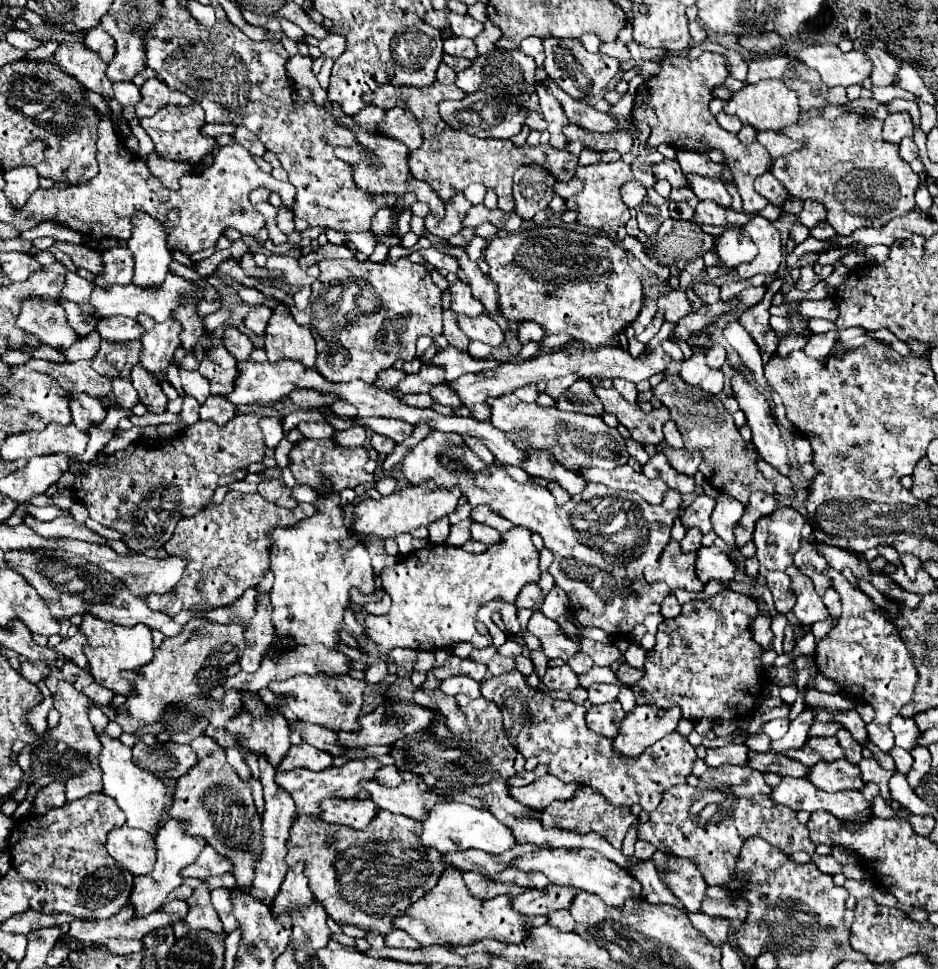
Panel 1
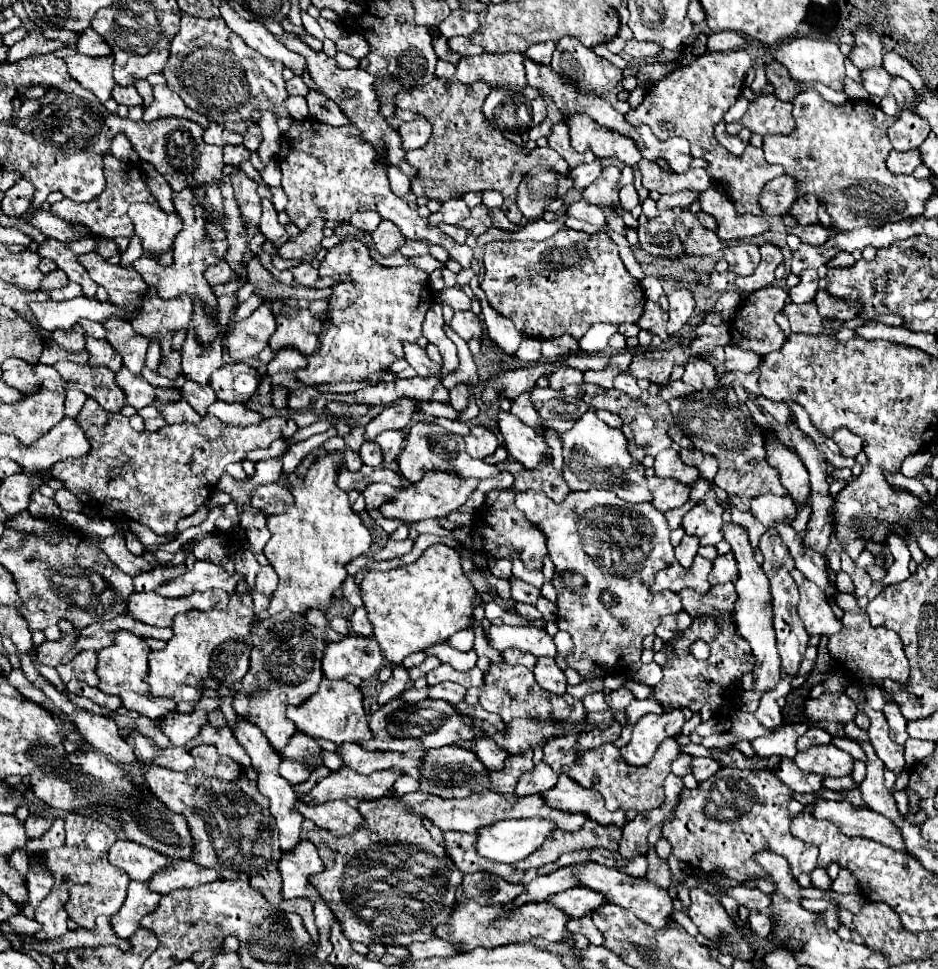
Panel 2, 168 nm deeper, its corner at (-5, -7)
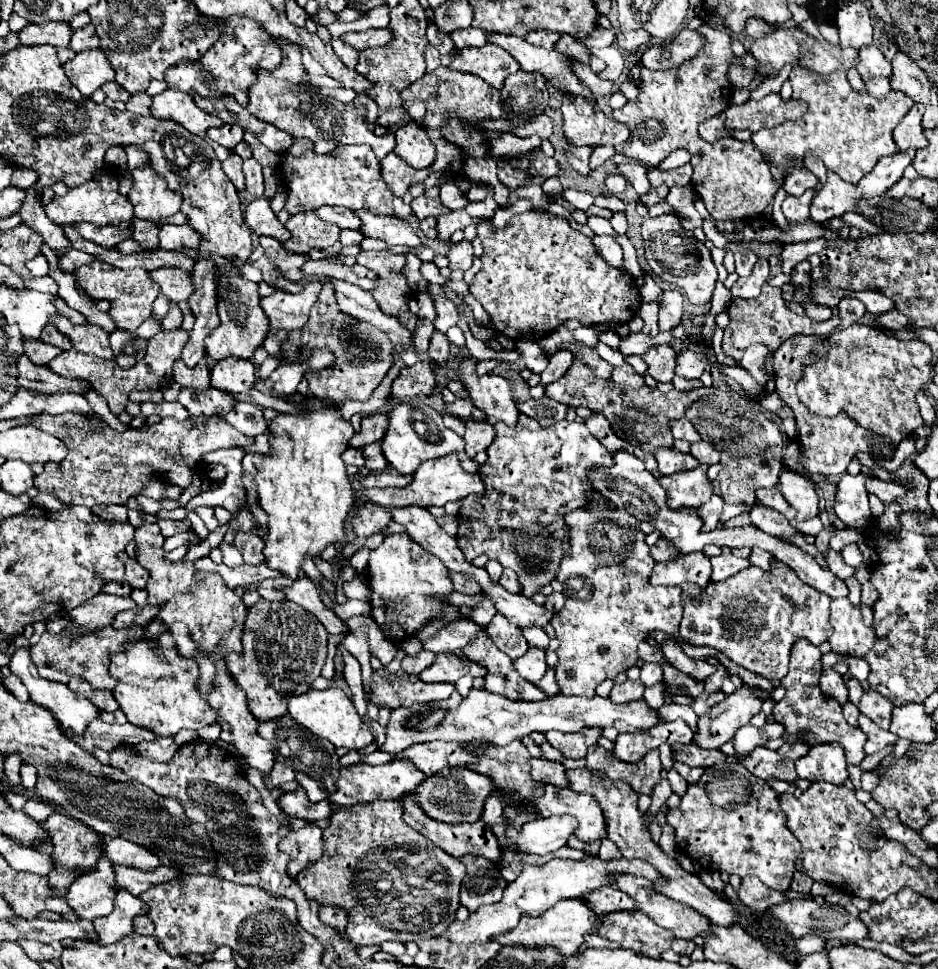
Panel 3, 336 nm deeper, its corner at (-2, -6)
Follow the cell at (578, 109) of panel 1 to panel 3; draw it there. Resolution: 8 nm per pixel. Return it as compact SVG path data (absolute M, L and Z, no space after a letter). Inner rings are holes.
M490 34L490 40L498 46L502 46L526 72L540 72L552 86L560 88L568 96L584 94L588 100L596 102L592 92L584 88L578 76L572 72L572 62L570 56L564 56L556 50L542 50L538 46L528 46L526 40L510 36L510 34Z

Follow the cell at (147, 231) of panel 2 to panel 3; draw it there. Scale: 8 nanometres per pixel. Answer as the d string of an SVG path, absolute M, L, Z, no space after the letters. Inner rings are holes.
M150 166L132 170L134 188L128 198L134 206L134 216L140 220L148 220L152 224L160 224L168 216L174 216L180 210L182 198L178 192L168 190L164 178L156 176Z

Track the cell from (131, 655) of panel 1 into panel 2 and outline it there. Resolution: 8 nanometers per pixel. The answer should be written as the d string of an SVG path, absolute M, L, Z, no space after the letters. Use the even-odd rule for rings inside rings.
M119 631L115 635L115 643L111 647L105 647L99 651L99 663L97 663L97 673L101 677L99 689L107 695L117 695L121 699L122 706L129 711L137 711L142 716L149 719L159 719L175 711L177 703L171 698L154 697L149 691L149 684L145 682L145 677L149 673L149 645L127 631Z

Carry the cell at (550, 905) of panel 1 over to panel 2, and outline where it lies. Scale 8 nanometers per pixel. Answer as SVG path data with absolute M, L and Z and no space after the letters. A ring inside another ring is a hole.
M567 889L555 897L551 897L553 905L559 905L559 909L563 909L565 913L571 913L571 917L585 917L589 913L593 913L595 909L601 909L607 901L601 893L593 891L593 889Z

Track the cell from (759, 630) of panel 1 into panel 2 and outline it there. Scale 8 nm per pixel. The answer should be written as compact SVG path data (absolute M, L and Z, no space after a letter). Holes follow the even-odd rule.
M729 523L723 527L725 541L731 545L733 555L739 563L739 579L735 581L735 589L739 593L739 605L735 605L735 623L739 629L739 635L749 641L753 655L757 657L755 669L753 669L753 691L767 693L779 683L779 671L781 671L781 661L775 645L775 631L771 625L771 591L769 591L769 581L761 569L761 565L753 557L753 547L749 545L747 531L735 523Z

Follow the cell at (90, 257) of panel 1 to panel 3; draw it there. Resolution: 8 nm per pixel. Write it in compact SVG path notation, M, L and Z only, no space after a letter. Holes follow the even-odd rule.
M94 260L90 264L80 266L76 272L76 280L80 282L80 286L96 300L108 300L110 302L110 316L116 322L118 328L126 328L130 332L134 332L146 318L150 318L152 314L152 302L156 300L156 296L160 294L160 290L156 288L156 284L150 280L148 272L144 268L134 268L134 270L120 270L112 264Z

